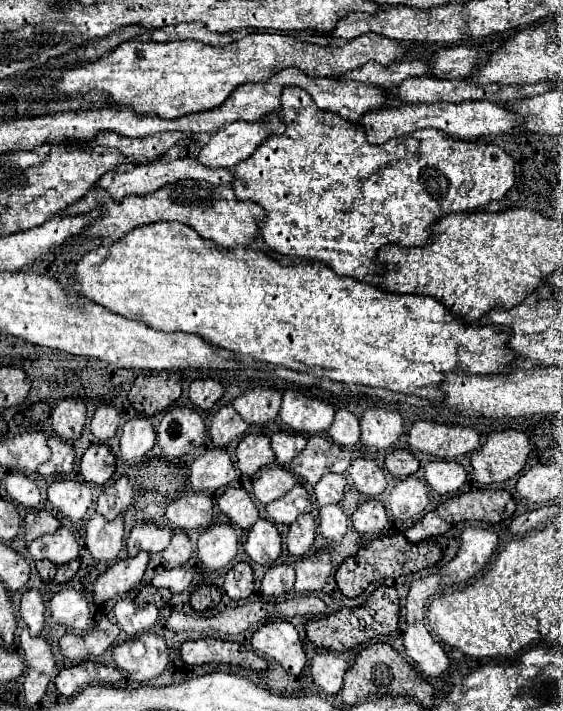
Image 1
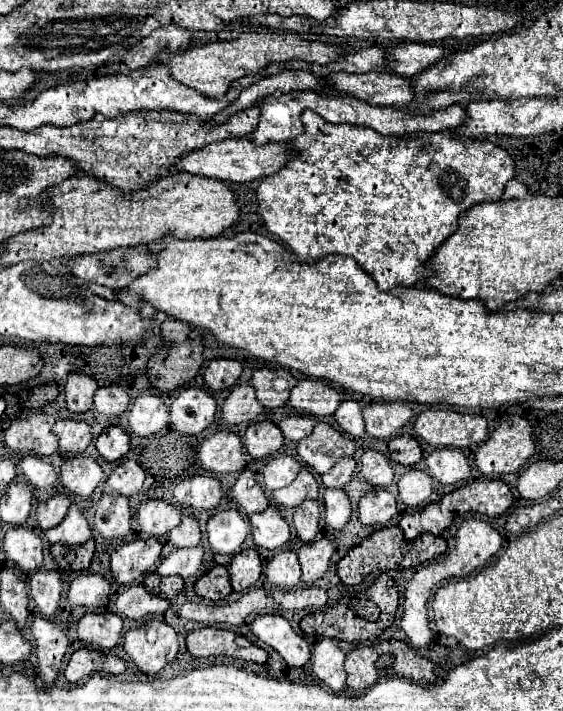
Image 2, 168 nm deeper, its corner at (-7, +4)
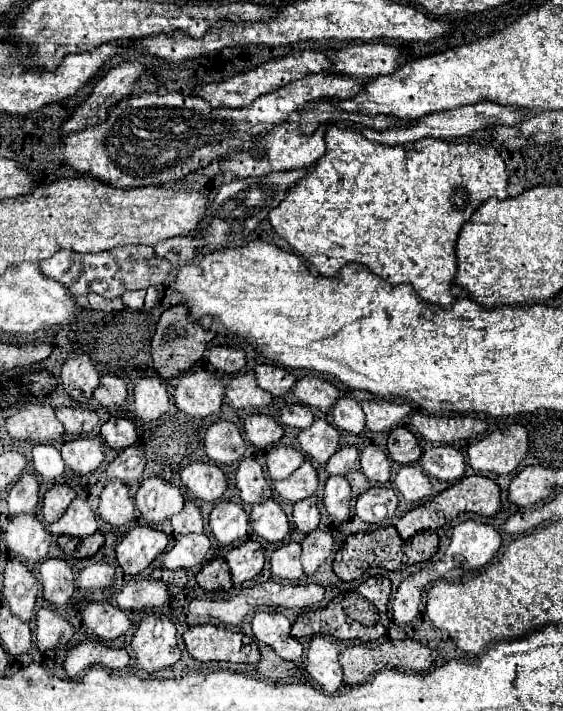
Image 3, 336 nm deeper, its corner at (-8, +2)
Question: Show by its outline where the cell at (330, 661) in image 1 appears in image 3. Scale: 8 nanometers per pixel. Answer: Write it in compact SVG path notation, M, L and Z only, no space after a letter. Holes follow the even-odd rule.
M316 636L310 640L306 672L322 686L326 694L334 694L342 684L342 668L338 662L336 646L324 638Z

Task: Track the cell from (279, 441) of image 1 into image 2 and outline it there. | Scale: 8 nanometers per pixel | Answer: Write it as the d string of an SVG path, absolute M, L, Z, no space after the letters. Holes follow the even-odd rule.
M293 414L293 416L287 416L279 422L279 428L283 432L283 436L287 440L293 440L293 442L299 442L303 440L315 426L315 418L313 416L299 416L299 414Z

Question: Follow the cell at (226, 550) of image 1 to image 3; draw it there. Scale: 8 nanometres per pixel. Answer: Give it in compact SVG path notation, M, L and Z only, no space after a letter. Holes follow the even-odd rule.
M220 502L210 512L210 530L224 546L248 540L248 514L240 504Z

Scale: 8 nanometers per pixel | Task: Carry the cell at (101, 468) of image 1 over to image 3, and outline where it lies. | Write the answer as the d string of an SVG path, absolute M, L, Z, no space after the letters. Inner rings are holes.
M110 418L108 422L102 424L100 432L102 432L102 440L112 450L124 450L136 442L136 428L130 420L124 418Z

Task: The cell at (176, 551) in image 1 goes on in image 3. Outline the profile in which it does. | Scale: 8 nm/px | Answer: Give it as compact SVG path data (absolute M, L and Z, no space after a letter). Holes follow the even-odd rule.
M186 502L184 510L178 516L170 518L174 534L190 534L190 532L202 532L202 516L194 502Z

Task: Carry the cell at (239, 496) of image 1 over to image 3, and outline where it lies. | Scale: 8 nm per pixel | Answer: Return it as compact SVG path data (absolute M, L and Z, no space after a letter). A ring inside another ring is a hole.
M254 458L240 462L236 470L236 486L240 490L242 502L248 506L262 504L272 496L272 488L262 472L262 466Z

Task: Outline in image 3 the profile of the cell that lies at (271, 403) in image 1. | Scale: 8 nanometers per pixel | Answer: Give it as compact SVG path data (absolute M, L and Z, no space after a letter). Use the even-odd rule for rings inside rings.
M262 364L256 366L256 382L260 388L264 388L266 392L270 392L274 398L284 396L296 382L296 376L290 370L278 368L278 366L270 366L270 364Z

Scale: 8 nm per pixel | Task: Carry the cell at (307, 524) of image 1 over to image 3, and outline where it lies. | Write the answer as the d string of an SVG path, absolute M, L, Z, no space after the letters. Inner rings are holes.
M316 496L296 502L292 516L294 516L292 520L300 532L304 532L304 534L314 532L318 528L318 522L320 522L320 510L318 510Z

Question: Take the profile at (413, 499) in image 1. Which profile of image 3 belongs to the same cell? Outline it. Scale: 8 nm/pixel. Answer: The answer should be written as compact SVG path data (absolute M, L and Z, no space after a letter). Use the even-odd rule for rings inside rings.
M404 466L394 476L394 484L396 484L396 492L406 502L420 502L420 500L428 498L430 496L430 490L432 490L430 478L418 466Z

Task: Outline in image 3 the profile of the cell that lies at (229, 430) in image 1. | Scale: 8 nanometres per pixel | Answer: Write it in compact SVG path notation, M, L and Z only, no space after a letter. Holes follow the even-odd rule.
M240 374L226 386L228 404L234 410L262 408L272 402L272 396L256 384L254 374Z

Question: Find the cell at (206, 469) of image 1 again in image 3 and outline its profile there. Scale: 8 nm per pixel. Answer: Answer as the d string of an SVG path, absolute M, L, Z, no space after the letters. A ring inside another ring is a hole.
M216 422L206 430L206 456L214 464L234 464L246 454L246 442L232 422Z

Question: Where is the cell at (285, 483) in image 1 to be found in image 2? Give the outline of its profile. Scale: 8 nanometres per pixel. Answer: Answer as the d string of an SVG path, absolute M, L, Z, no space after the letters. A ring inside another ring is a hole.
M275 456L271 458L263 468L263 484L265 490L277 490L283 486L289 486L301 470L301 464L291 456Z

